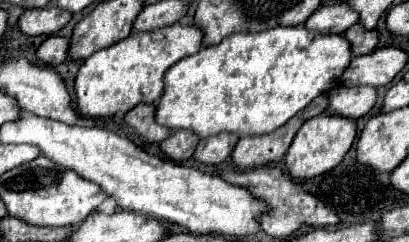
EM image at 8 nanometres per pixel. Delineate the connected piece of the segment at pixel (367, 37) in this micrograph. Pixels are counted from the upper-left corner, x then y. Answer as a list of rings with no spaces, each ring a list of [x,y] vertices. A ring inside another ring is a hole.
[[[355,24],[351,26],[347,32],[345,32],[347,40],[351,42],[351,50],[353,50],[353,56],[361,56],[361,54],[369,54],[375,50],[377,42],[379,42],[379,32],[377,30],[367,30],[365,26],[361,24]]]

